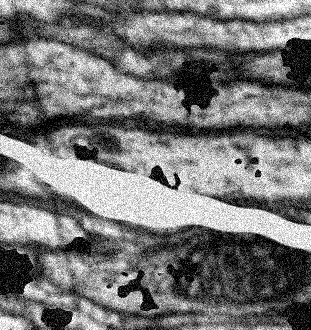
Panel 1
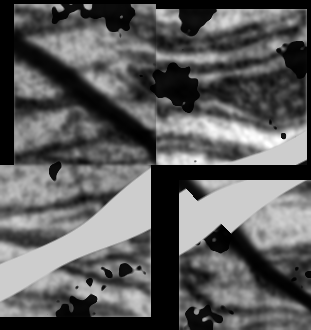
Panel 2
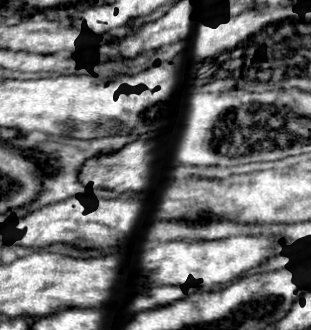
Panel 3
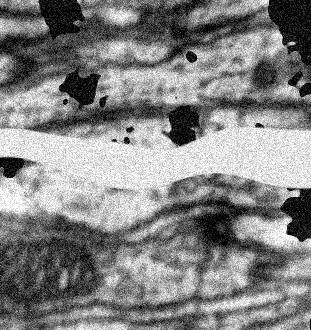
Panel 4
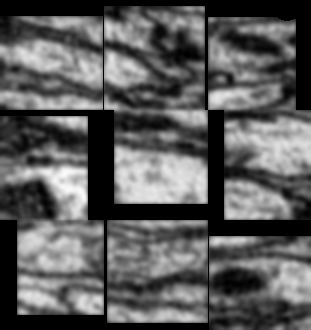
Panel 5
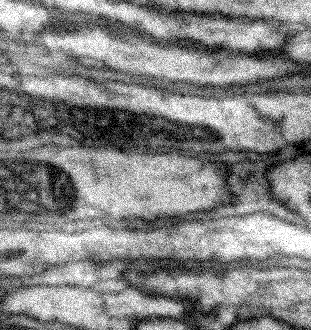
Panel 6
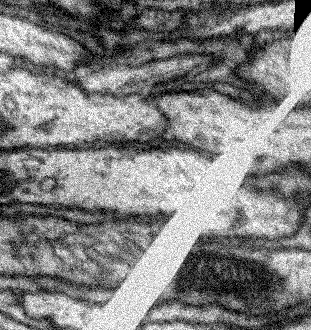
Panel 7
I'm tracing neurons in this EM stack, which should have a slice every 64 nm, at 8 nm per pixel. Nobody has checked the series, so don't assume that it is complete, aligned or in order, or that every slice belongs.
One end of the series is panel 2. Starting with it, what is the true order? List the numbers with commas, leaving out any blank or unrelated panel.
2, 1, 4, 7, 5, 3, 6

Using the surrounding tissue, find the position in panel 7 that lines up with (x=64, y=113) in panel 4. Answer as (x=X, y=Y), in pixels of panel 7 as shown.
(x=171, y=131)

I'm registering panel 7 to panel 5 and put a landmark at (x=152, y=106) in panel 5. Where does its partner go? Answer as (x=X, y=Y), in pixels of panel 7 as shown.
(x=107, y=89)

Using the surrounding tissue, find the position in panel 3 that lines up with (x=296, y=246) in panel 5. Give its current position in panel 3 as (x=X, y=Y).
(x=45, y=190)

